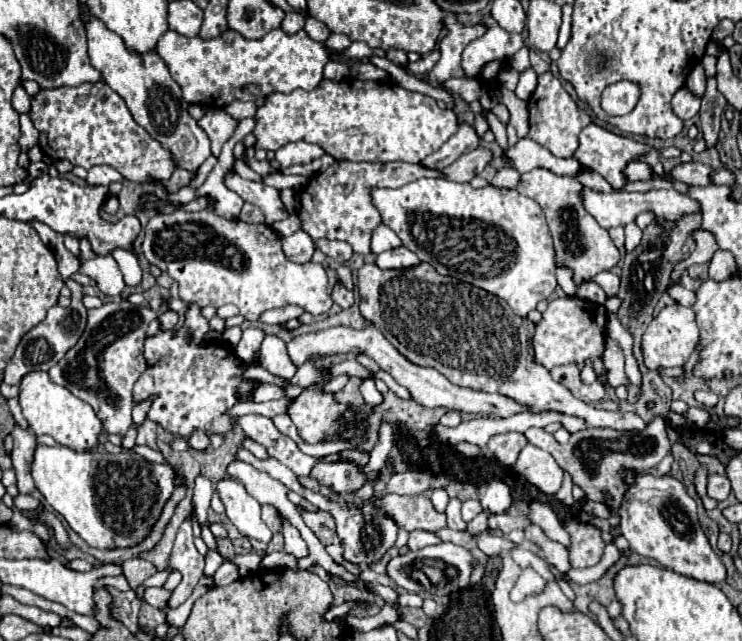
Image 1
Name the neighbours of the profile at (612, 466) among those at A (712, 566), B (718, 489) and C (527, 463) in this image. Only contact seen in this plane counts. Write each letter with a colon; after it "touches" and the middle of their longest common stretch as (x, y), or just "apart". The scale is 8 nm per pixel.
A: touches (636, 475)
B: apart
C: touches (550, 454)

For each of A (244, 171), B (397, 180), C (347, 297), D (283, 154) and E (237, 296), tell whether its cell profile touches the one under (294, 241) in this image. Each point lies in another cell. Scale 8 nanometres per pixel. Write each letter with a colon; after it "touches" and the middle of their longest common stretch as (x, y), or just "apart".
A: apart
B: touches (308, 234)
C: apart
D: apart
E: touches (290, 259)

